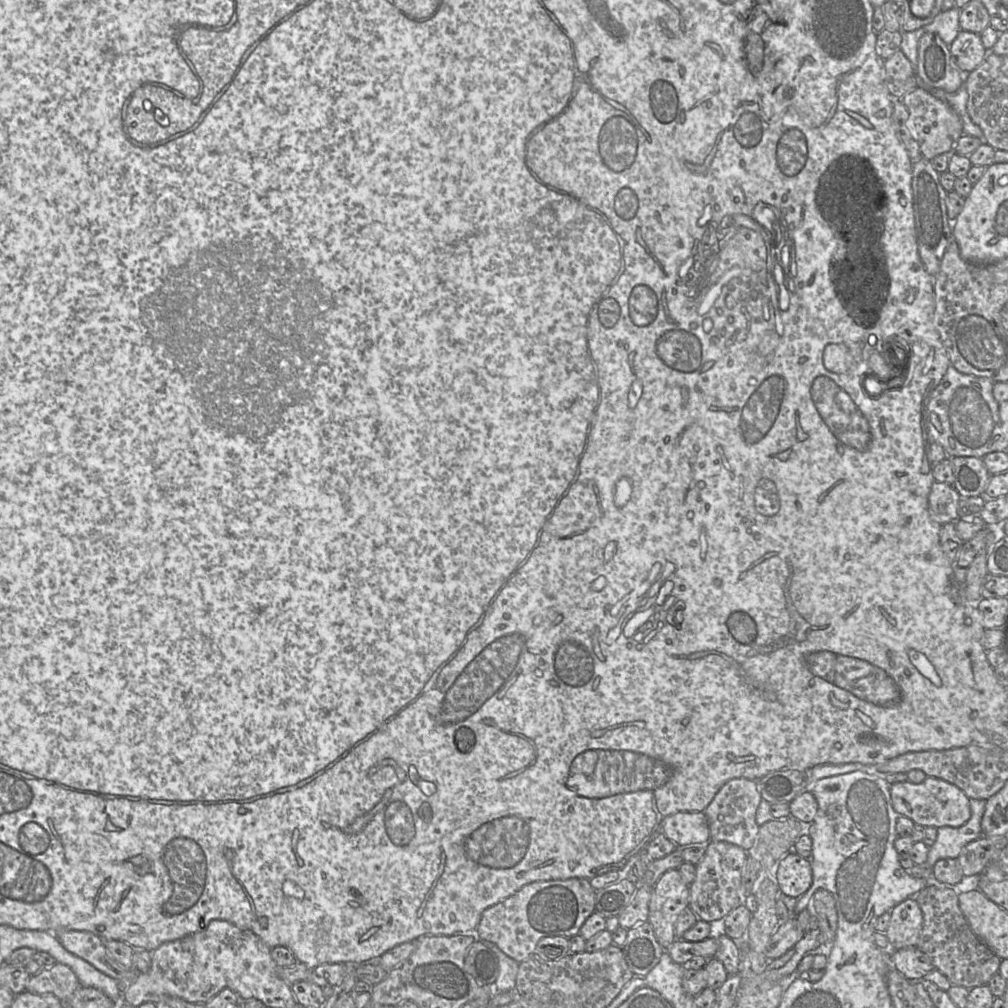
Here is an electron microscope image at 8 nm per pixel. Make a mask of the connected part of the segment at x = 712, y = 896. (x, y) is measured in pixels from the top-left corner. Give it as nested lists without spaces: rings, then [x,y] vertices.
[[[726,841],[708,842],[706,852],[695,865],[695,879],[689,886],[689,907],[698,919],[711,922],[723,919],[733,909],[743,904],[742,875],[748,853],[741,847]]]

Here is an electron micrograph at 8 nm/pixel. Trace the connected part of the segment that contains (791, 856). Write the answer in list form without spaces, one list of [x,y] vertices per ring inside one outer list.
[[[790,851],[778,862],[773,878],[780,893],[800,898],[812,884],[813,873],[809,859]]]

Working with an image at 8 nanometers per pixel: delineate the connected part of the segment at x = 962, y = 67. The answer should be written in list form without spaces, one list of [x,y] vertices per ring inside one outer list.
[[[962,29],[950,45],[953,64],[963,73],[970,73],[980,66],[988,52],[980,34]]]

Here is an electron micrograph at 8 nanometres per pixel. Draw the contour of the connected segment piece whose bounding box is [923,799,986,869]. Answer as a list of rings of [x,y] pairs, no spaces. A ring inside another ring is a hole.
[[[970,799],[971,816],[960,827],[939,827],[937,838],[929,847],[928,857],[925,864],[930,869],[940,859],[956,859],[961,850],[971,841],[982,836],[981,819],[985,812],[986,801]]]

